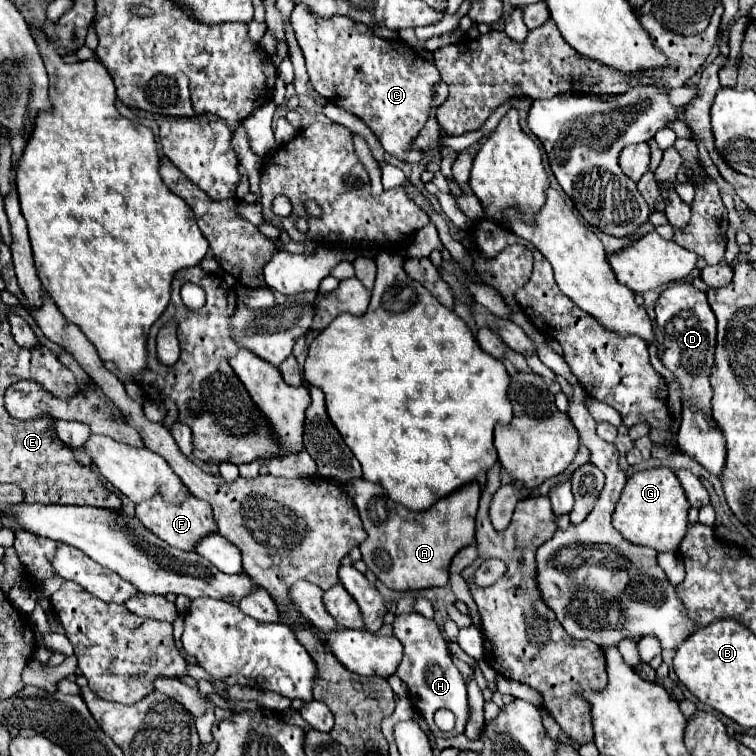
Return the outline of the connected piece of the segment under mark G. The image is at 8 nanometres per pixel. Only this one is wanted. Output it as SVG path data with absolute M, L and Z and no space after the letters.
M663 466L649 468L635 472L627 480L613 512L613 528L631 544L649 546L657 552L673 552L679 548L687 532L687 510L689 502L677 476Z

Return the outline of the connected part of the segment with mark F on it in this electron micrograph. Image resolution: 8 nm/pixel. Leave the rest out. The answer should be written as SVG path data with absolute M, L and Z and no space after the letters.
M157 492L157 496L137 504L135 516L143 522L143 526L147 530L151 530L155 536L159 536L169 546L179 548L179 550L193 550L197 540L201 540L209 532L217 530L209 504L205 504L203 500L197 500L193 494L187 494L187 498L181 504L165 504L163 496Z

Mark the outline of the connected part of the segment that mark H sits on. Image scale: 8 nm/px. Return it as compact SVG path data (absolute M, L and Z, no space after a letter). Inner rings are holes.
M401 614L393 622L393 636L403 644L403 660L397 668L397 676L409 686L409 698L413 700L413 706L419 708L425 722L429 724L431 732L437 738L453 738L463 734L465 724L469 722L471 710L469 710L469 698L467 698L467 684L455 664L451 662L451 654L447 650L447 642L441 636L439 626L433 620L423 618L421 614ZM419 704L419 706L417 706ZM439 708L447 708L455 714L457 724L451 732L441 732L435 722L433 714Z

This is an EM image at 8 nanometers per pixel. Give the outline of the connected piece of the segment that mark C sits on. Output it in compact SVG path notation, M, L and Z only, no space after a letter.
M297 6L291 14L291 26L295 30L297 42L303 50L307 72L309 72L309 82L311 86L325 96L329 102L341 106L343 110L355 114L361 118L379 138L383 144L385 152L391 156L415 164L423 160L423 150L413 148L413 140L417 134L423 130L427 118L433 112L433 96L435 96L435 86L441 82L441 76L435 68L435 64L427 62L421 58L413 48L409 48L403 40L381 40L373 36L371 28L365 24L357 24L345 16L333 16L333 18L319 18L311 14L305 6Z

